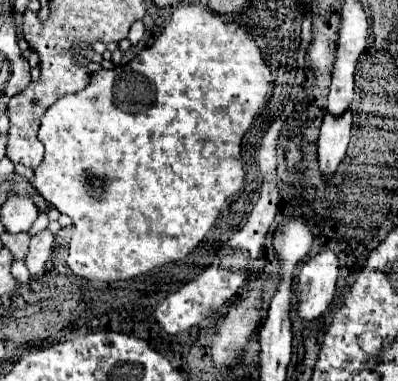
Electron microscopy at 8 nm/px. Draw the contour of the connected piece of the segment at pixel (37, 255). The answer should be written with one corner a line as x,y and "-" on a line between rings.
40,231
30,239
30,247
24,259
30,271
30,277
36,277
38,273
44,271
44,265
52,253
52,247
54,247
54,235
50,231

